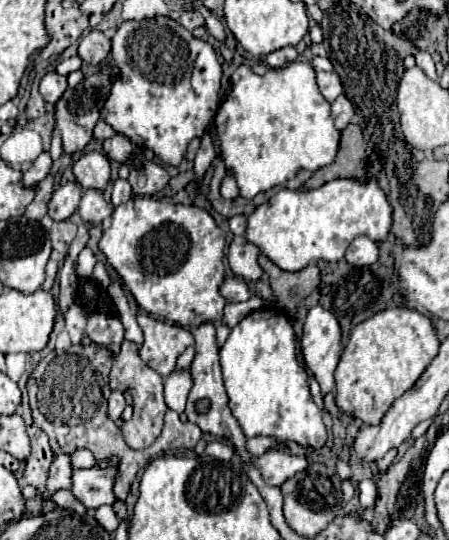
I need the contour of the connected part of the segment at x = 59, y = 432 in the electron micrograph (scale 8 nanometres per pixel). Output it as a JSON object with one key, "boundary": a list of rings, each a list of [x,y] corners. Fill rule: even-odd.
{"boundary":[[[90,343],[88,347],[72,345],[64,351],[54,349],[48,353],[32,371],[28,379],[28,395],[32,407],[34,423],[50,437],[50,447],[54,455],[60,453],[74,453],[76,449],[90,449],[94,459],[102,463],[102,459],[118,457],[118,473],[114,477],[114,495],[118,499],[126,499],[132,481],[136,479],[138,471],[144,469],[154,457],[168,453],[168,451],[186,451],[194,449],[202,431],[194,423],[182,423],[176,411],[166,411],[166,421],[160,437],[146,449],[134,451],[126,445],[120,427],[106,415],[106,405],[110,397],[108,375],[112,367],[112,353],[104,345]]]}

